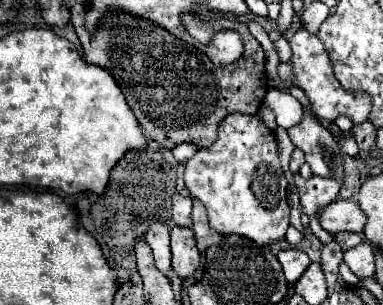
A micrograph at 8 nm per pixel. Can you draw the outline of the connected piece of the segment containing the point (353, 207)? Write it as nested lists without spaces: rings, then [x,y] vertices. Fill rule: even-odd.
[[[336,200],[320,212],[318,222],[326,232],[338,234],[344,230],[346,232],[362,232],[366,218],[354,200]]]

